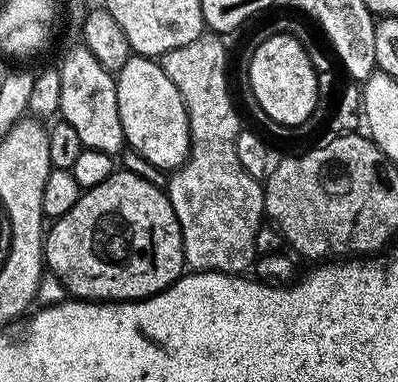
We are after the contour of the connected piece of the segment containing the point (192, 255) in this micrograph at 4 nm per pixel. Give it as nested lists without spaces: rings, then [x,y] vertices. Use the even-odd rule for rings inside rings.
[[[204,32],[196,40],[161,55],[160,61],[168,80],[176,84],[190,118],[190,148],[181,166],[169,175],[164,189],[176,212],[182,229],[182,256],[187,267],[198,272],[234,272],[250,258],[254,237],[258,234],[258,221],[264,218],[264,186],[240,164],[236,145],[240,133],[238,114],[226,87],[226,46],[221,37]]]

